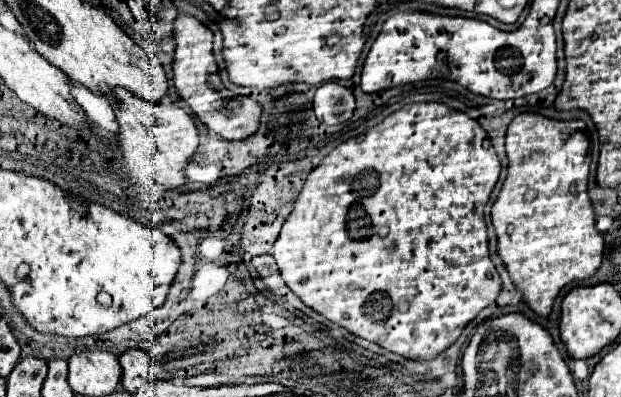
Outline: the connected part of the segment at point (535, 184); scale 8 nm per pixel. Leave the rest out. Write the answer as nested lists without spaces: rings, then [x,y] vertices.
[[[518,114],[506,132],[506,154],[508,154],[508,176],[492,206],[492,224],[498,236],[498,254],[522,292],[524,302],[538,314],[548,316],[552,302],[564,284],[572,280],[590,278],[604,254],[604,238],[596,230],[594,206],[588,198],[588,166],[590,166],[590,142],[584,132],[572,132],[566,140],[556,136],[540,136],[542,116],[540,114]]]

